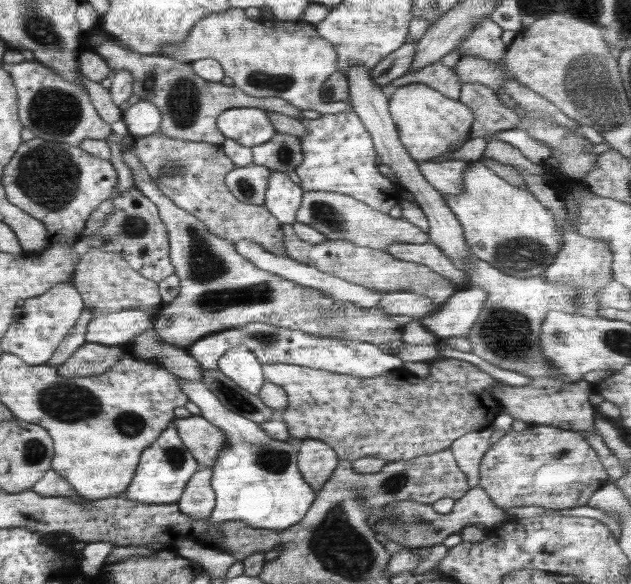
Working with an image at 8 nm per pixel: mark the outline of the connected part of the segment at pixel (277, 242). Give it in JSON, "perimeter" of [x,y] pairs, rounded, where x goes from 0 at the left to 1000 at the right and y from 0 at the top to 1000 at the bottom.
{"perimeter":[[[249,224],[214,236],[211,250],[216,269],[255,330],[300,370],[311,373],[331,399],[363,409],[369,418],[382,409],[398,409],[423,433],[453,438],[448,387],[433,373],[422,351],[382,348],[358,324],[355,305],[371,289],[371,281],[358,269],[350,248],[268,238]]]}

